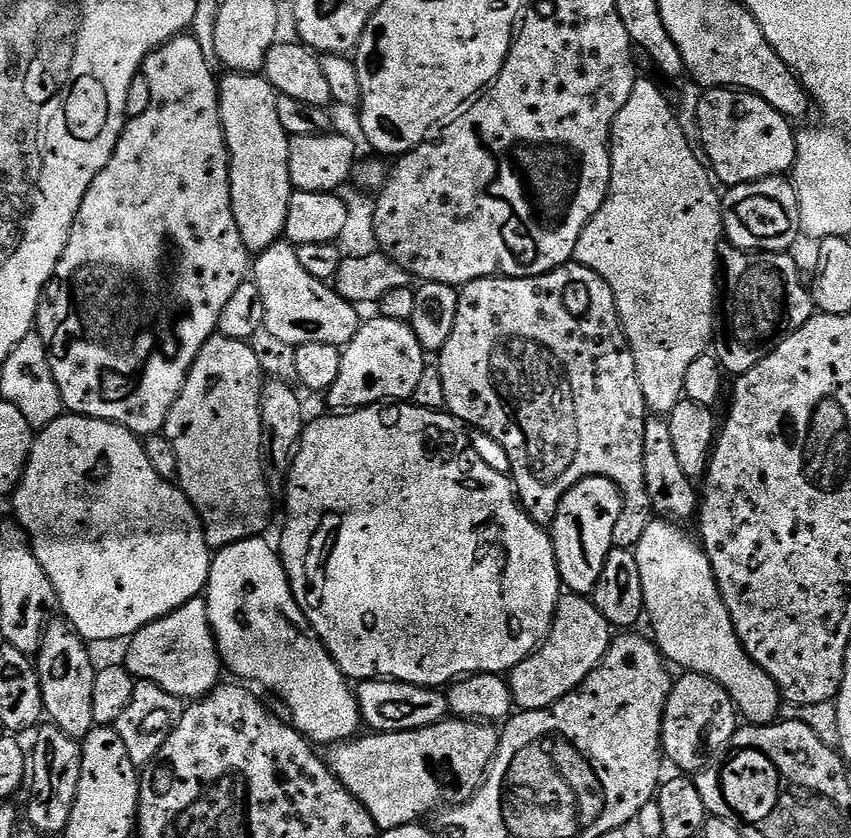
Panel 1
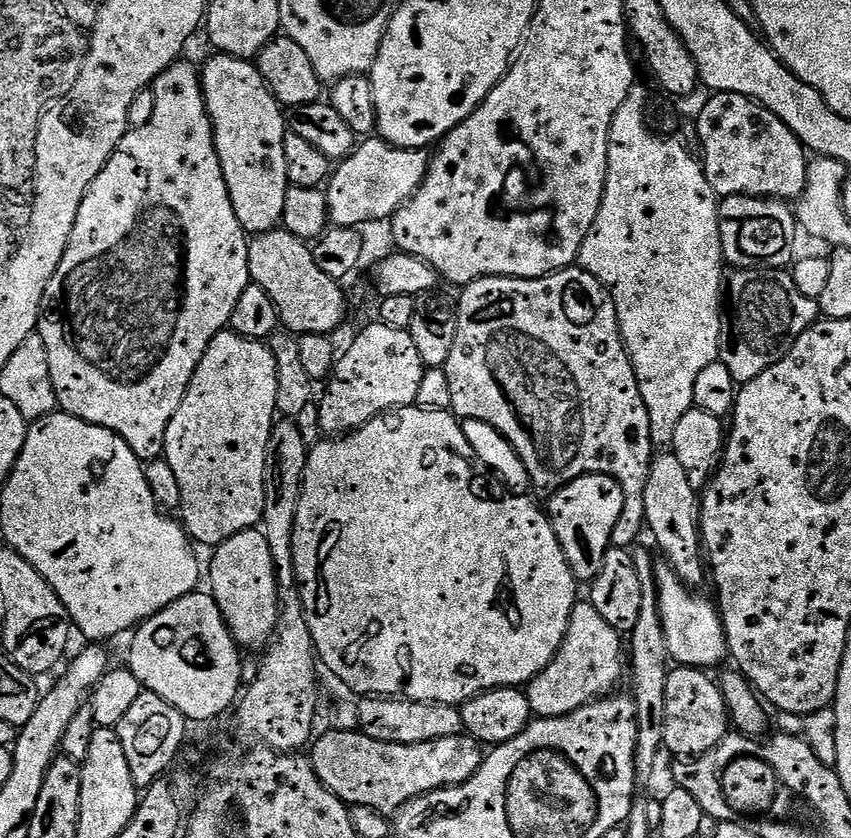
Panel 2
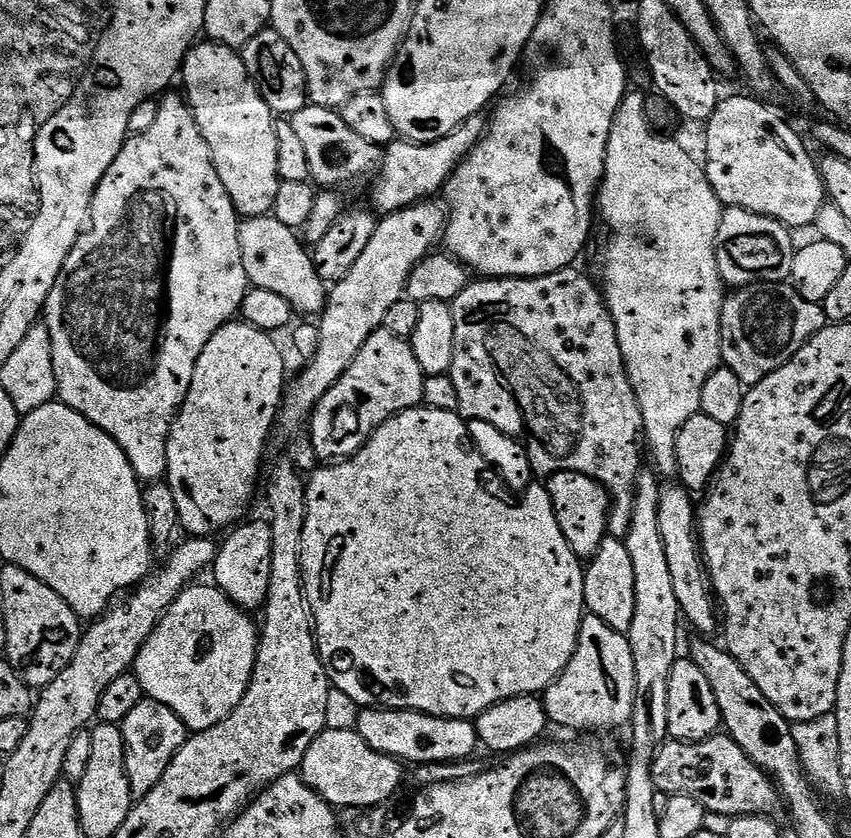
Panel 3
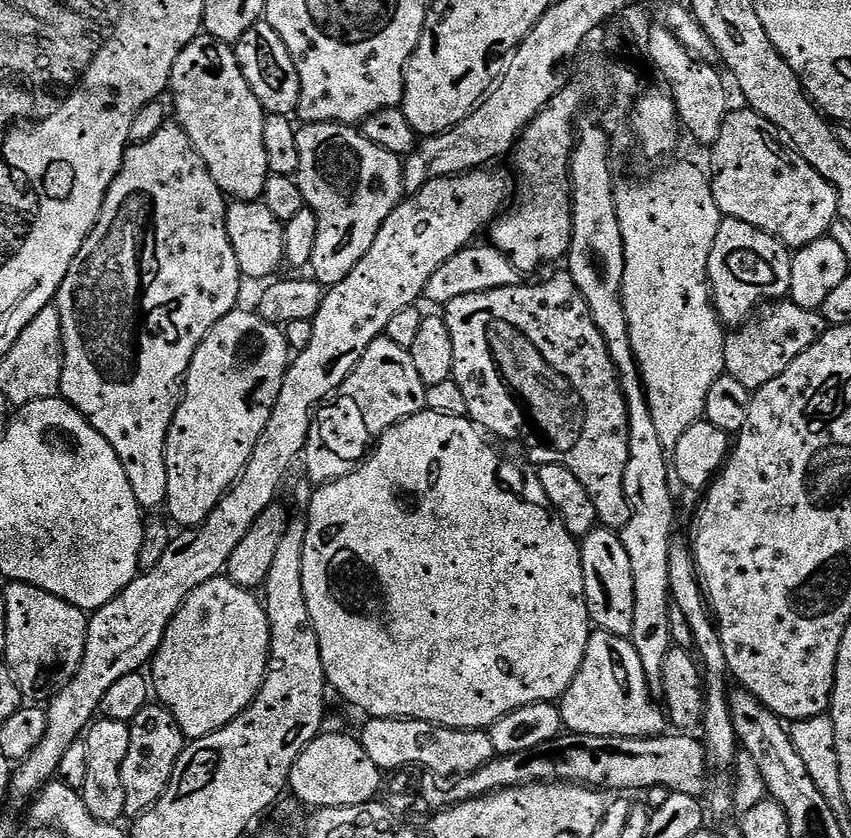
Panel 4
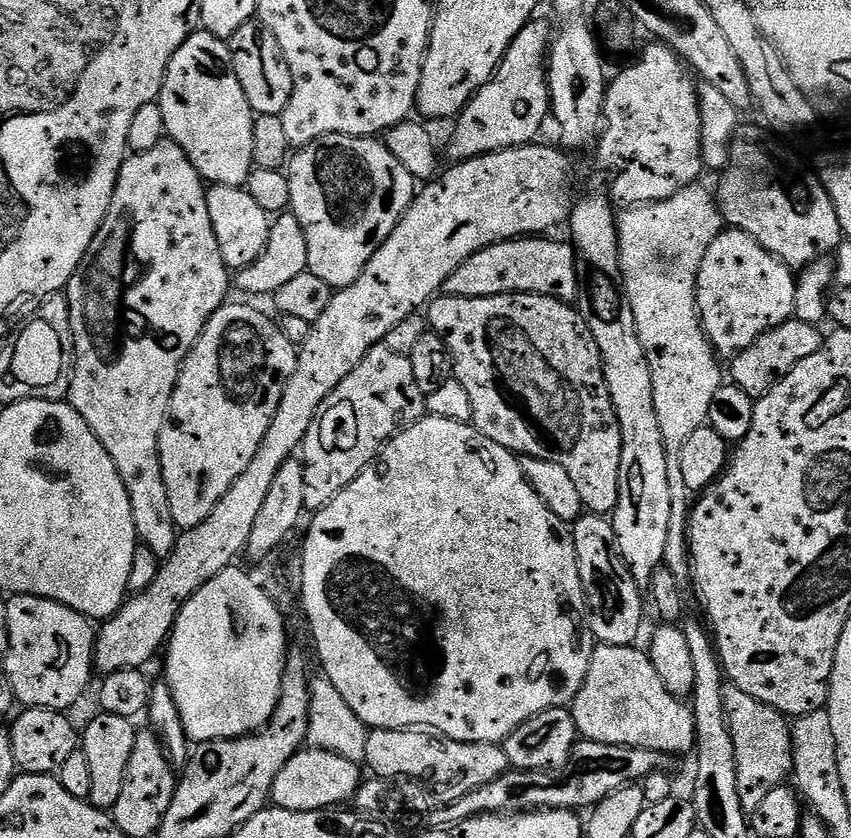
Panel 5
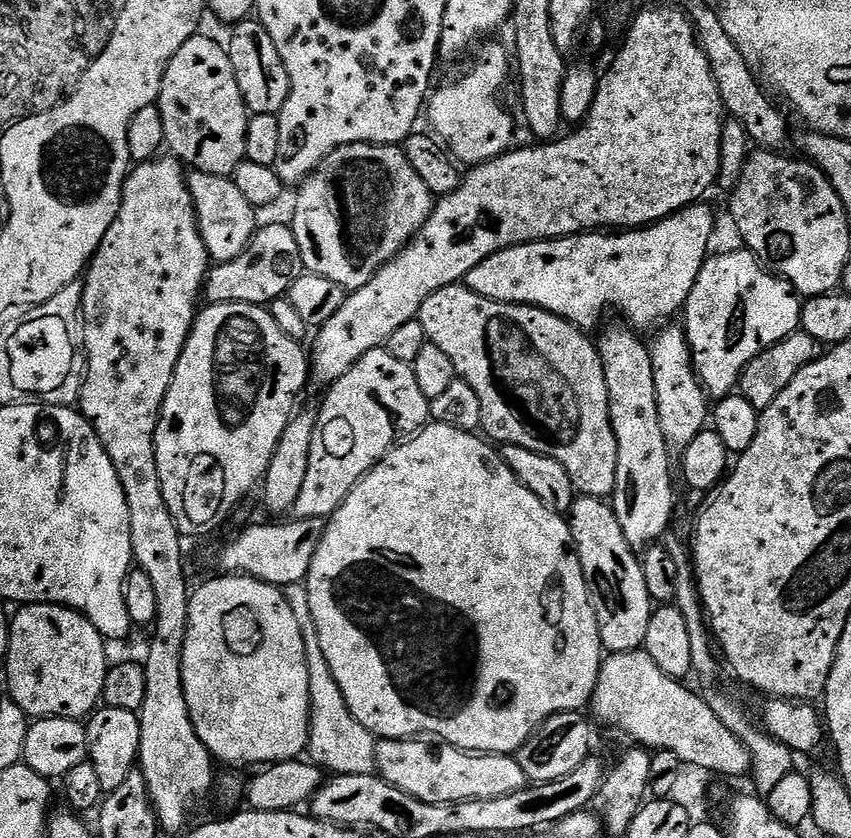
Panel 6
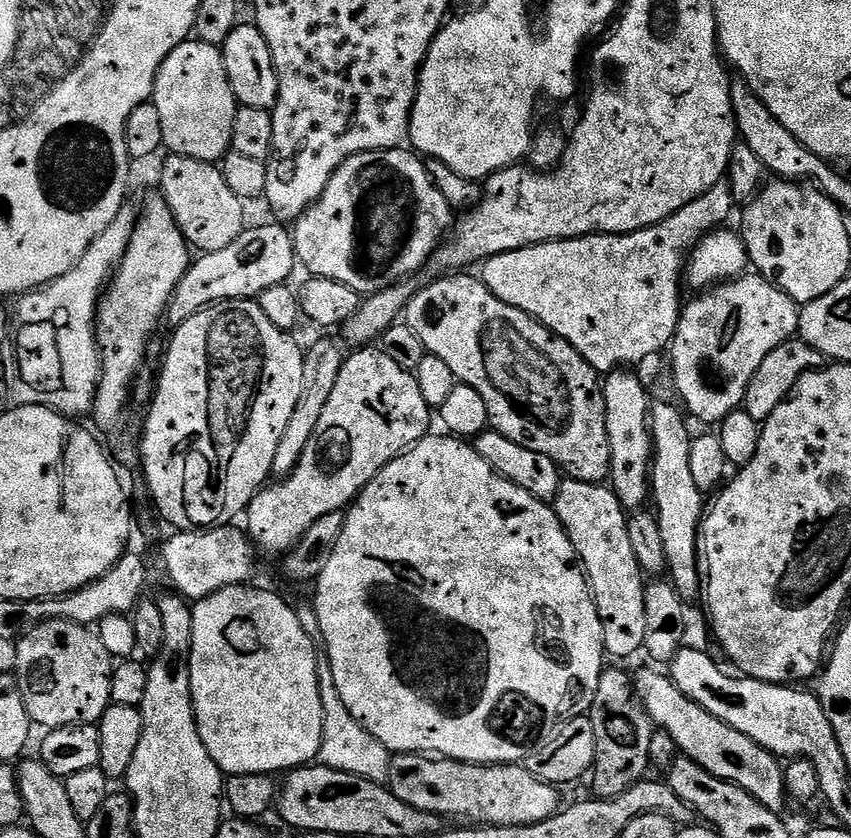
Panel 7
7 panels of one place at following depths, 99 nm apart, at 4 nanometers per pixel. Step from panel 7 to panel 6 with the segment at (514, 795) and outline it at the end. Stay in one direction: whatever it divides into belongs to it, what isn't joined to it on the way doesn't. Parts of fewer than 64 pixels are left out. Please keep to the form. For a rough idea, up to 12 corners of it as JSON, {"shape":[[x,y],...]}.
{"shape":[[380,740],[380,779],[419,800],[529,787],[515,755]]}

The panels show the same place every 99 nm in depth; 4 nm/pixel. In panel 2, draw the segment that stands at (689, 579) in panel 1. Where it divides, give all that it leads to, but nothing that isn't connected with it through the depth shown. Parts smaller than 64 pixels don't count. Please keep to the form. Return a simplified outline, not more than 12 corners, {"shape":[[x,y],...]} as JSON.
{"shape":[[655,565],[668,655],[712,670],[729,655],[719,607]]}

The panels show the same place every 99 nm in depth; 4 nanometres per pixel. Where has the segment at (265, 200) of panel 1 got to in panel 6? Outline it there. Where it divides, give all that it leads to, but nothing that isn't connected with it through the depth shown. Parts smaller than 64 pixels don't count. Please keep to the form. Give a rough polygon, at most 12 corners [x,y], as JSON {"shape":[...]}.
{"shape":[[189,38],[158,101],[167,151],[231,177],[250,113],[227,47]]}

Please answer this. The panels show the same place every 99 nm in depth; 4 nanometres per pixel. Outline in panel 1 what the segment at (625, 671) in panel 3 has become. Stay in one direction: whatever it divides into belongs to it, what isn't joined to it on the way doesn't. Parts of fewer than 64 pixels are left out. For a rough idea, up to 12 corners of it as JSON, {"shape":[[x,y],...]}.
{"shape":[[561,595],[548,636],[507,673],[519,711],[566,698],[604,661],[613,629]]}

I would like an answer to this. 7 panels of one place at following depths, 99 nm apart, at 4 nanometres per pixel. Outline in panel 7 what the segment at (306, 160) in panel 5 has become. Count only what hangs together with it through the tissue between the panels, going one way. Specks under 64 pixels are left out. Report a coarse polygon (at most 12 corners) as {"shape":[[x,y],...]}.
{"shape":[[415,151],[351,156],[297,261],[361,294],[422,271],[454,210]]}

